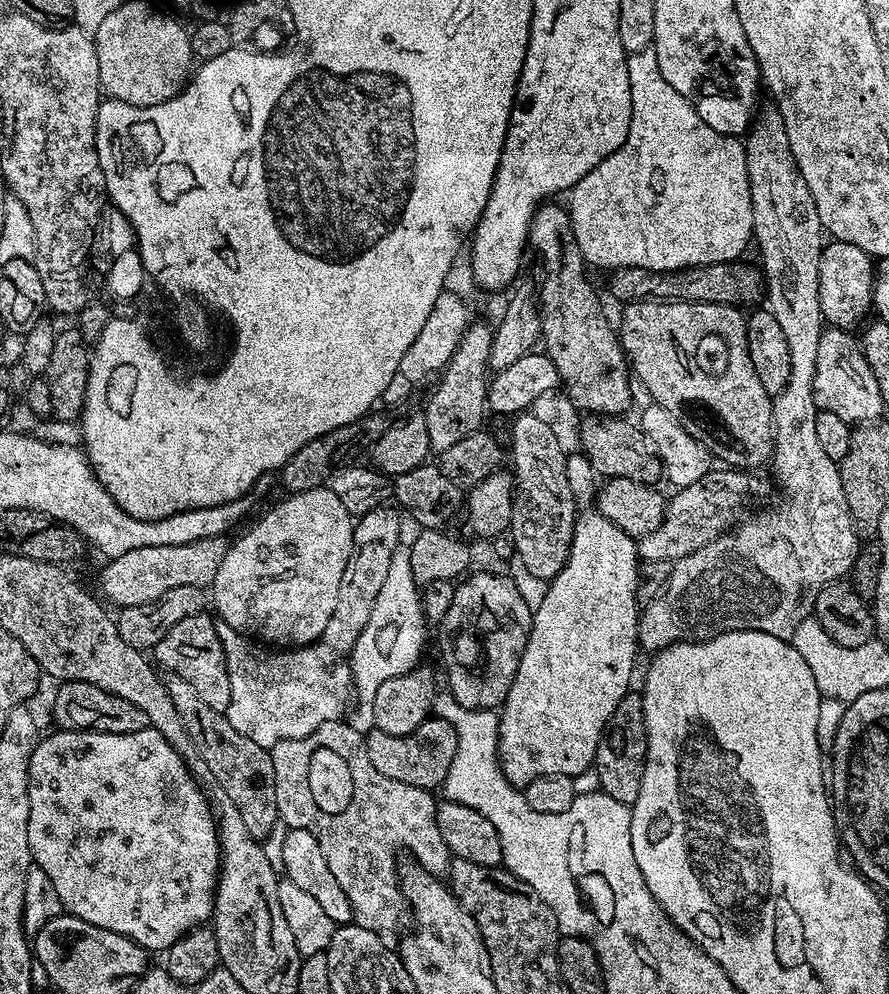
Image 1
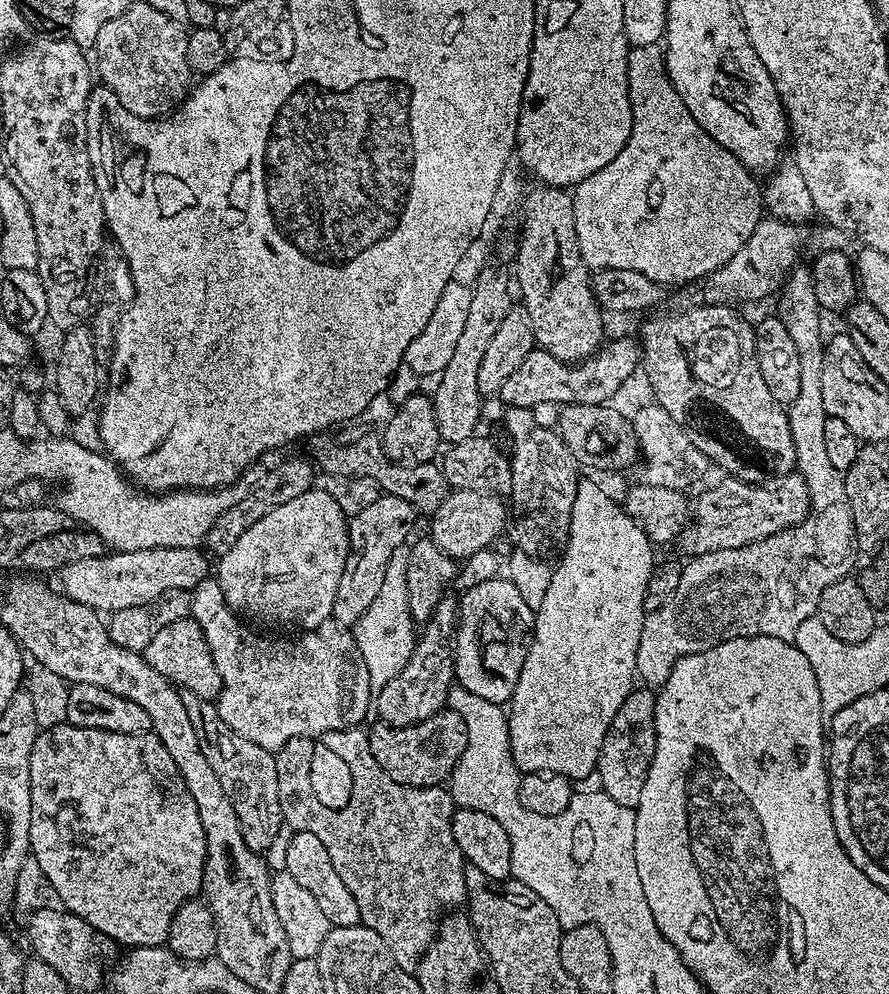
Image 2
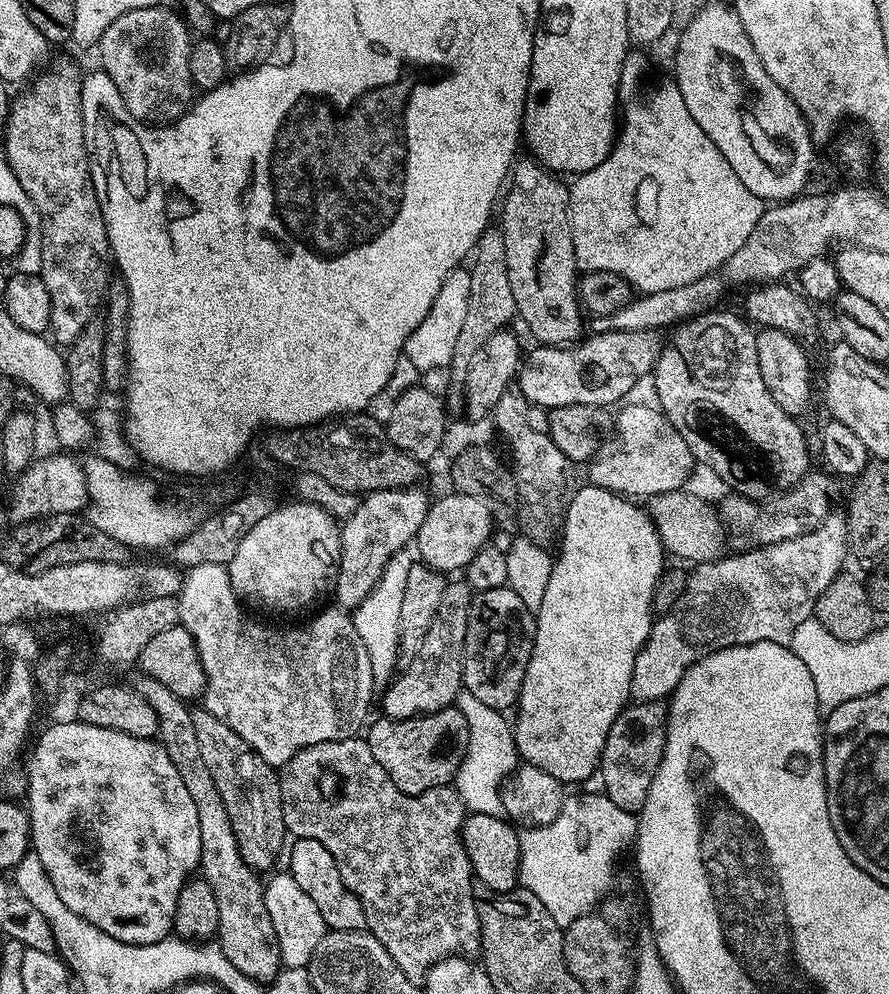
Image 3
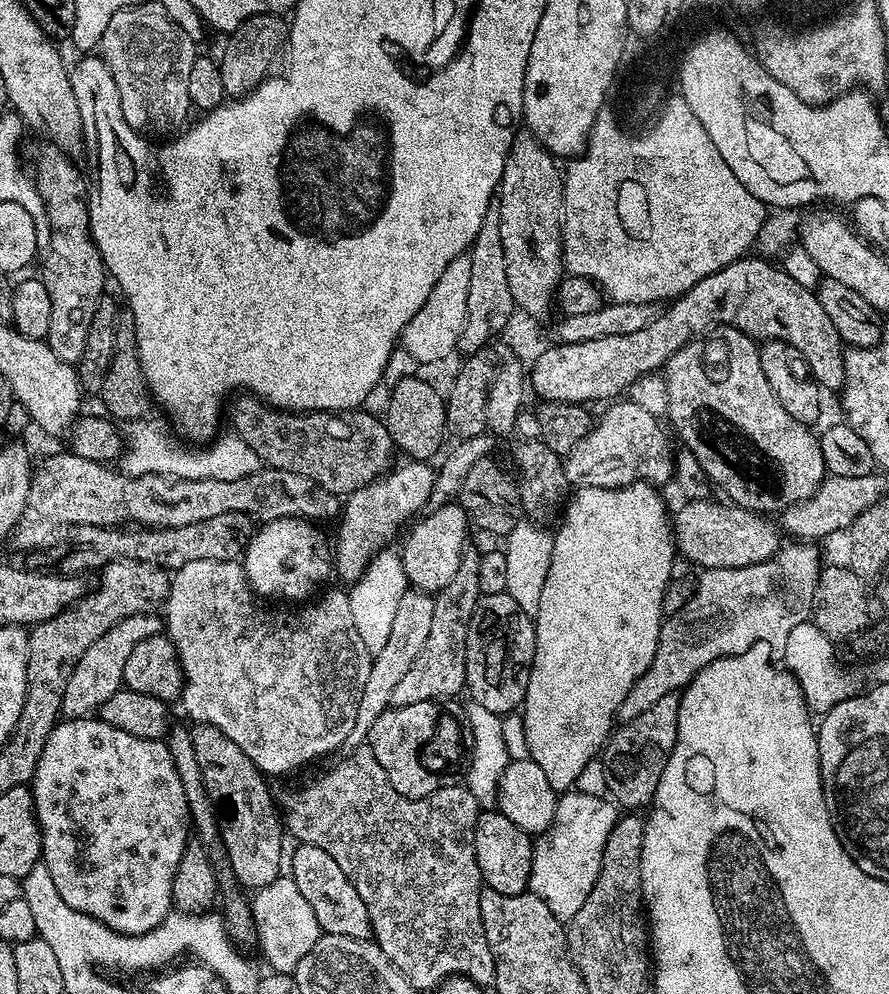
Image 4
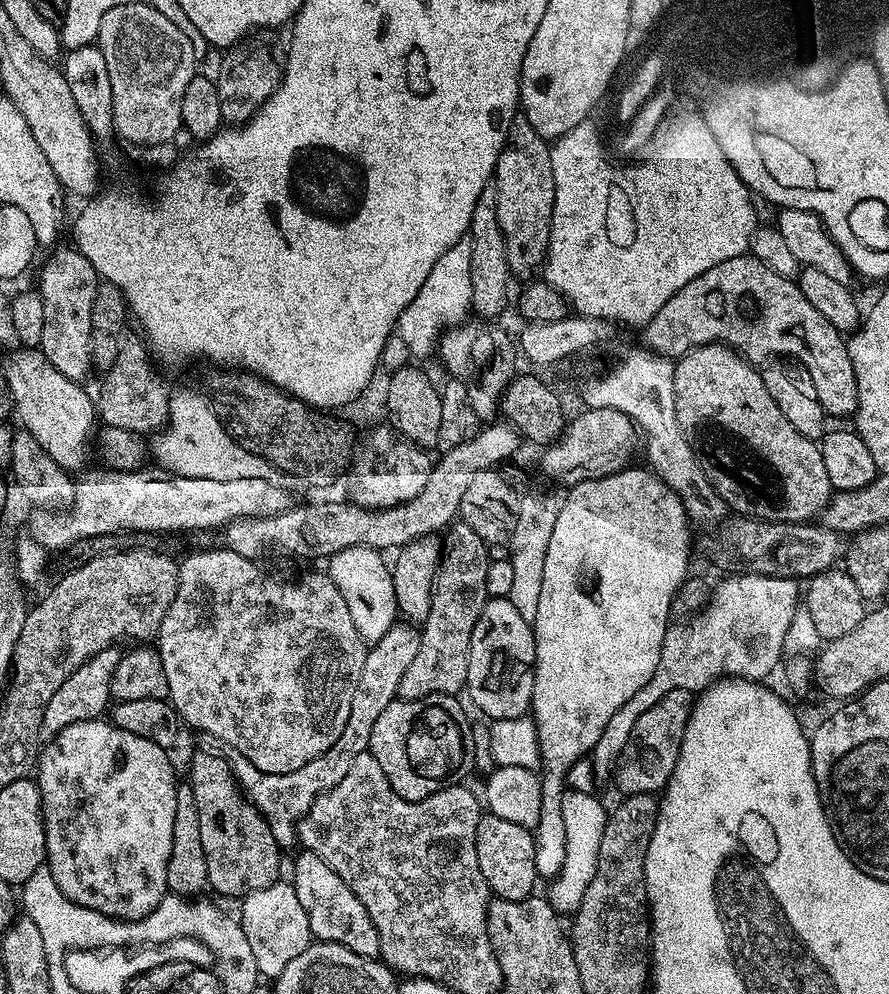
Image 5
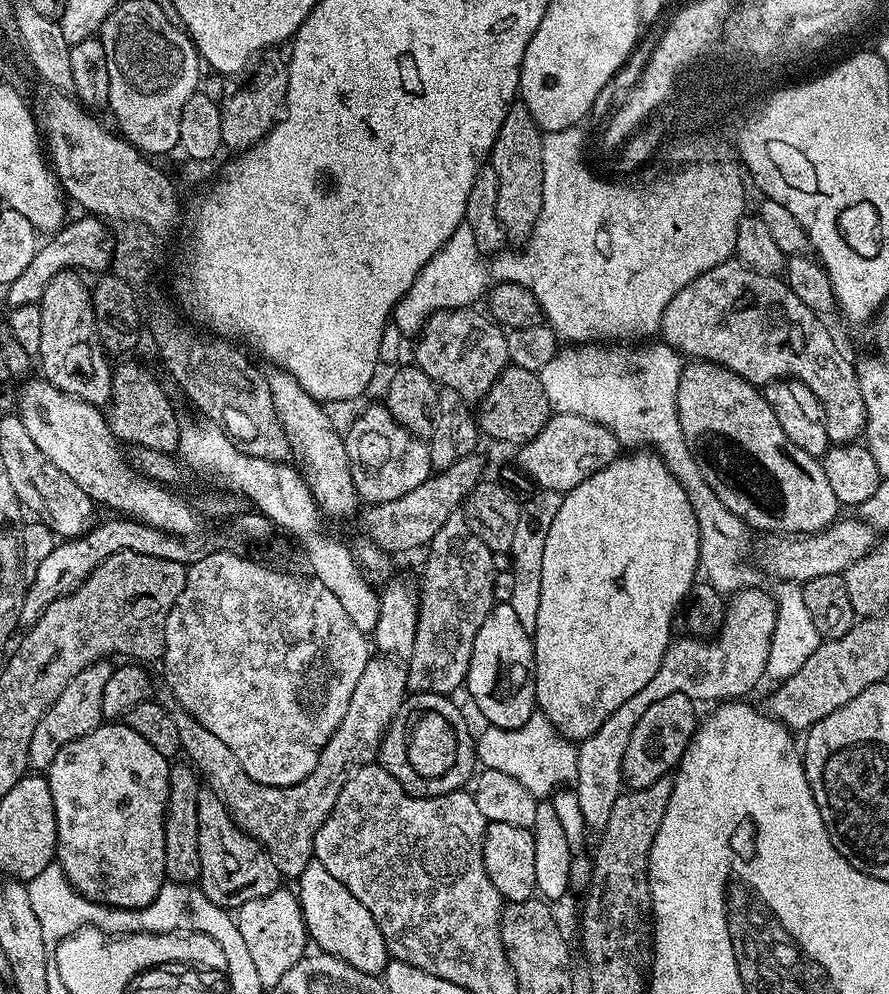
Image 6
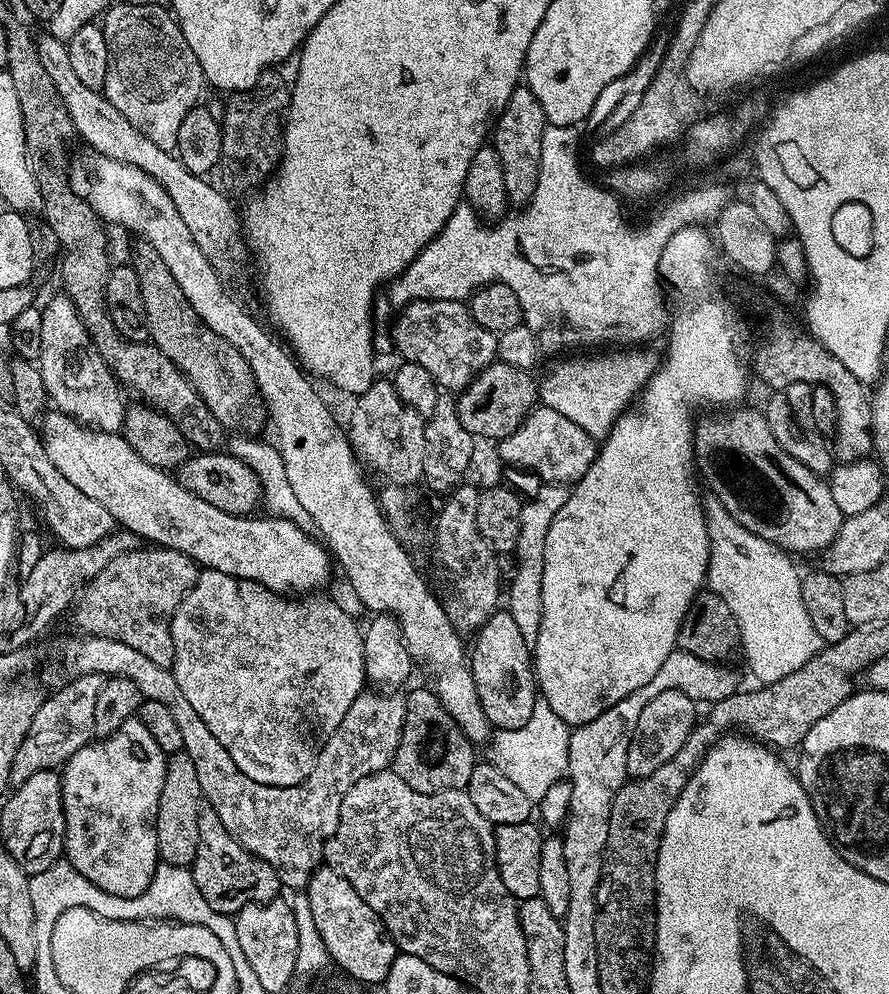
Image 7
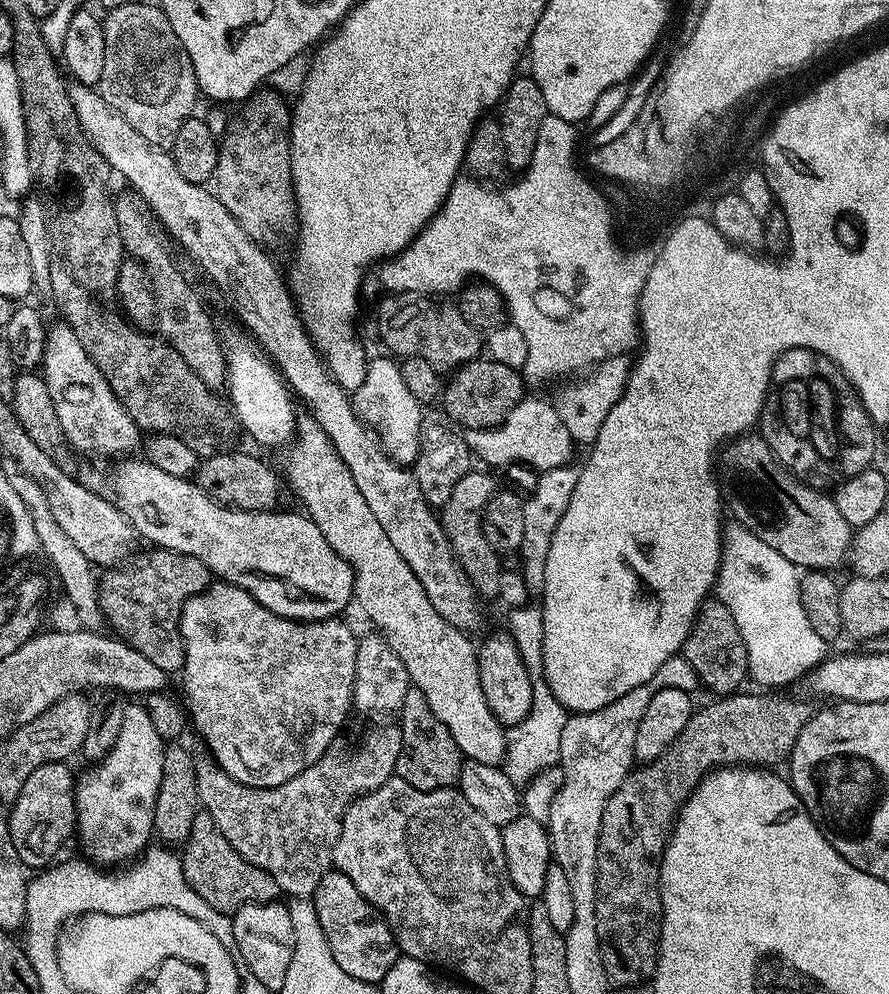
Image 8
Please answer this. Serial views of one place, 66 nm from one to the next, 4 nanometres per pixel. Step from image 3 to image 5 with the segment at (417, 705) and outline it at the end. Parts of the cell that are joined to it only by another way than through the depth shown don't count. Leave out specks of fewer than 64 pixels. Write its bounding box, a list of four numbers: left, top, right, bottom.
[397,522,490,700]

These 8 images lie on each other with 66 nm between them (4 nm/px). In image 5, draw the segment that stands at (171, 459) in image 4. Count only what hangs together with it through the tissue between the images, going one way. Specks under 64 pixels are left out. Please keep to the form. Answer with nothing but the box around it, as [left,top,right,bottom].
[150,388,274,481]

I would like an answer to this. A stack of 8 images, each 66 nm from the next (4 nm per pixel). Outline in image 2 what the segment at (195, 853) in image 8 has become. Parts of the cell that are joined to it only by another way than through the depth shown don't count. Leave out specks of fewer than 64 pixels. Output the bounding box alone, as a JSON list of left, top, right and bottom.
[180,691,284,854]

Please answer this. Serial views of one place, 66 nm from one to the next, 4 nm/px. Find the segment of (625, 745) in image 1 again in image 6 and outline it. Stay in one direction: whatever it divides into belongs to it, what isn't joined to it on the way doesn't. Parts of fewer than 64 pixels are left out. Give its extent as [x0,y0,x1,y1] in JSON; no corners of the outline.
[622,692,698,789]

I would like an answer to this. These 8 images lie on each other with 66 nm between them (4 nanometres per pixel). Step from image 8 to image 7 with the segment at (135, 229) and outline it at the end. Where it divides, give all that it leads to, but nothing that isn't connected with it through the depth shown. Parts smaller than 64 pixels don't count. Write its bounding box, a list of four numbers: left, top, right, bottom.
[130,239,257,426]

